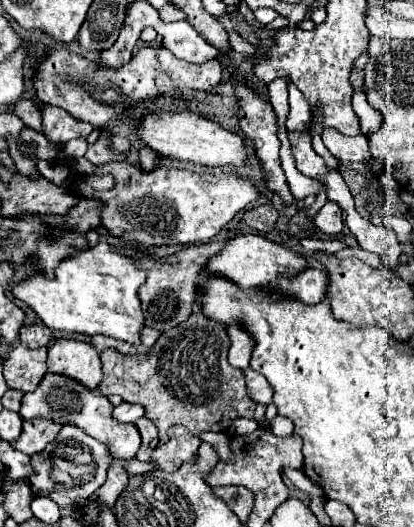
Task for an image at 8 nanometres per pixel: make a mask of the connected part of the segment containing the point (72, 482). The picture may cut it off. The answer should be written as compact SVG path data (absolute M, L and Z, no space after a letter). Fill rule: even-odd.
M63 425L57 437L41 451L31 457L31 465L35 469L31 483L31 495L49 495L51 491L59 491L71 499L87 499L93 495L107 477L107 469L111 465L111 455L103 443L89 437L83 429L75 425Z

